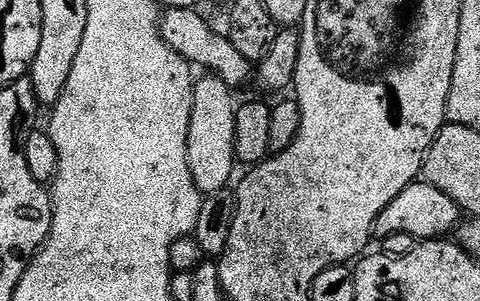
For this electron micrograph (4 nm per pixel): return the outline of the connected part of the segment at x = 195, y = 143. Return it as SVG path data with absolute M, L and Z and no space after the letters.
M204 74L195 84L193 109L189 121L189 137L187 138L187 156L189 157L189 173L193 173L193 181L204 197L218 191L228 190L232 186L231 174L237 168L235 157L235 103L236 92L226 81L216 74Z

